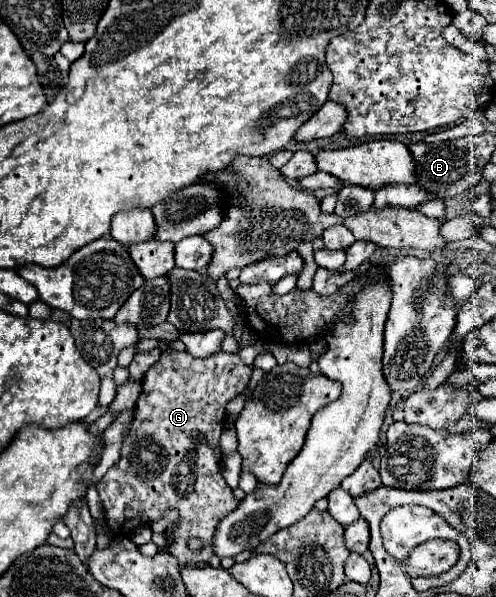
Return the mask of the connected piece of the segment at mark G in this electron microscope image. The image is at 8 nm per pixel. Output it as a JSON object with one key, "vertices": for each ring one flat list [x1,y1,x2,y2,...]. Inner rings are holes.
{"vertices":[[162,352,160,360,146,372,142,380,142,394,136,402,132,428,122,444,122,458,96,484,104,504,106,524,116,538,128,536,136,528,148,526,166,516,170,510,176,510,178,518,166,528,166,532,176,530,170,550,172,556,176,556,180,564,206,564,212,558,212,534,216,532,220,518,236,510,236,504,240,504,220,470,222,422,226,418,226,404,246,390,252,370,254,366,246,366,238,354,216,352,212,358,192,358,188,352],[188,538,202,538,204,548,198,554,192,554,186,548]]}

